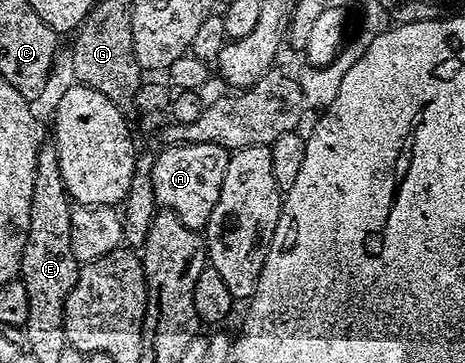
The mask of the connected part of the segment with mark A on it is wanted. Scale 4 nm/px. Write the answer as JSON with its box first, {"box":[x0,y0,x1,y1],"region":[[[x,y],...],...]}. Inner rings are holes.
{"box":[152,144,230,229],"region":[[[173,144],[163,150],[157,155],[152,175],[157,205],[178,214],[187,228],[204,229],[210,214],[214,214],[214,206],[218,206],[230,152],[216,144]]]}

